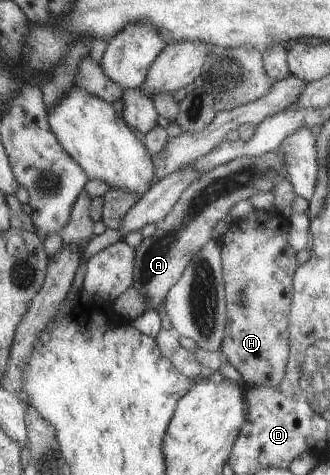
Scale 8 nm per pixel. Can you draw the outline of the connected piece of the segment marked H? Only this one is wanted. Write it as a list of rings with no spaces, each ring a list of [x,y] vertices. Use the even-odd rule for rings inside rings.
[[[259,209],[243,218],[232,219],[217,240],[220,250],[220,270],[225,292],[225,324],[221,348],[223,356],[237,370],[246,386],[277,386],[284,376],[288,362],[289,339],[287,312],[292,304],[293,272],[299,265],[295,252],[287,242],[289,221],[274,210]]]

